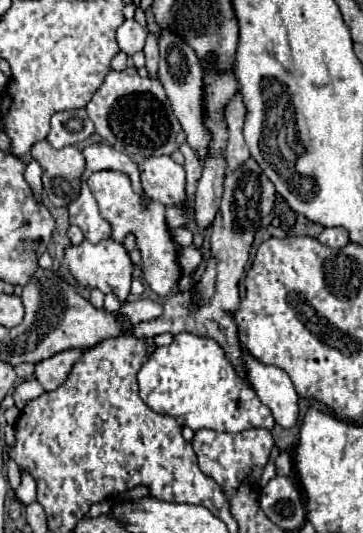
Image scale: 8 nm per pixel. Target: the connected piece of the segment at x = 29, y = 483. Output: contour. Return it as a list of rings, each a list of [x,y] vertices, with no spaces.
[[[23,472],[21,474],[21,486],[17,488],[17,498],[23,502],[23,504],[31,504],[35,502],[35,492],[37,492],[37,486],[35,486],[35,480],[29,472]]]

